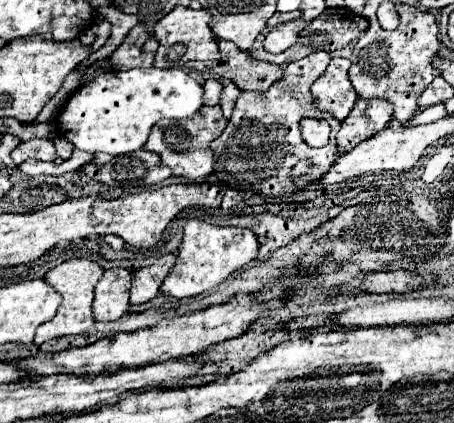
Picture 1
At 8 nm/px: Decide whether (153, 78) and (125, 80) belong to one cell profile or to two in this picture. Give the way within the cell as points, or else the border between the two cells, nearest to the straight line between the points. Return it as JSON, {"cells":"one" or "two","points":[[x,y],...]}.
{"cells":"one","points":[[125,82]]}

